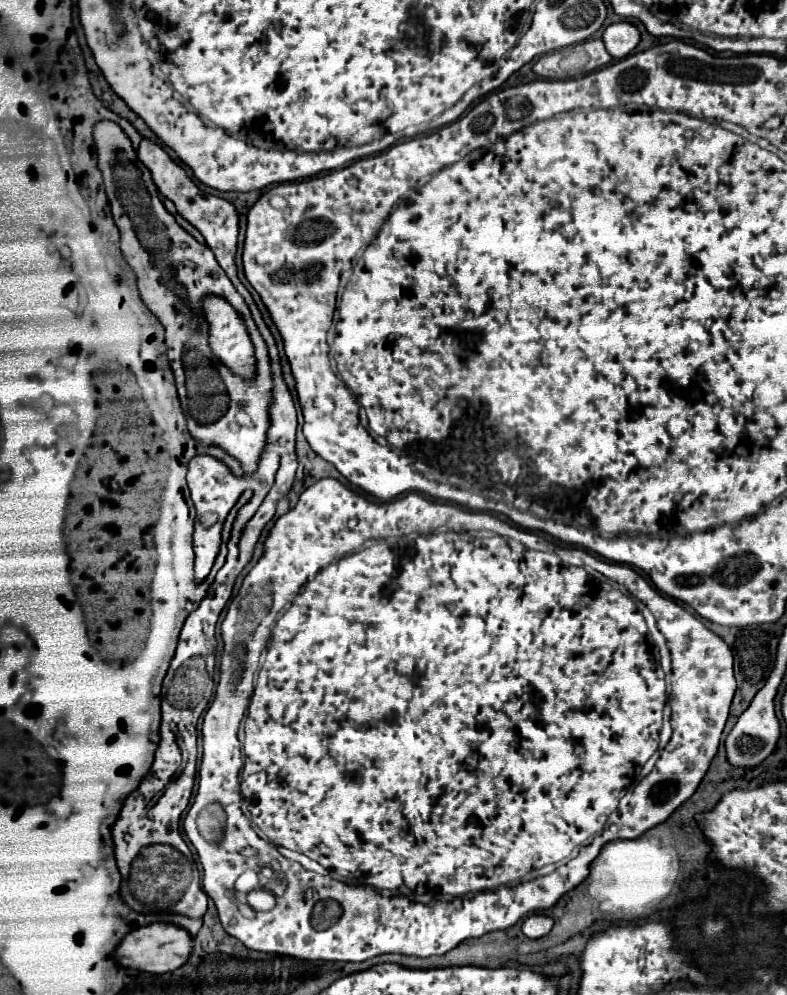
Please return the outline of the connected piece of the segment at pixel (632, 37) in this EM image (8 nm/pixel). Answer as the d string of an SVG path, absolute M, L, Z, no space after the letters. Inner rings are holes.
M627 21L613 23L605 29L603 43L605 43L605 49L609 51L609 55L613 59L623 59L637 47L639 31L635 25L627 23Z

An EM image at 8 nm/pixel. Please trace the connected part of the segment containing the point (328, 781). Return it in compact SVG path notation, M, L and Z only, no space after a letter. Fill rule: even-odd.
M321 479L321 481L317 481L317 483L315 483L315 485L311 485L311 487L307 487L307 489L305 489L305 491L303 491L303 493L301 493L301 497L299 497L299 501L297 501L297 505L295 505L295 507L293 507L293 509L291 509L291 511L289 511L289 513L285 513L285 515L281 515L281 517L279 517L279 519L277 519L277 521L275 521L275 525L273 525L273 527L271 527L271 529L269 529L269 533L267 533L267 537L265 537L265 541L263 541L263 555L261 555L261 557L259 557L259 561L257 561L257 563L255 563L255 567L253 567L253 569L251 569L251 571L249 571L249 573L247 573L247 575L245 575L245 579L243 579L243 585L241 585L241 589L239 589L239 593L237 593L237 597L235 597L235 599L233 599L233 601L231 601L231 605L229 605L229 611L227 611L227 617L225 617L225 621L223 621L223 625L221 625L221 635L223 635L223 655L221 655L221 681L219 681L219 687L217 687L217 693L215 693L215 701L213 701L213 705L211 705L211 707L209 707L209 711L207 711L207 713L205 713L205 719L203 719L203 725L205 725L205 727L203 727L203 765L201 765L201 769L199 769L199 791L197 791L197 797L195 797L195 803L193 803L193 805L191 805L191 809L189 809L189 813L187 813L187 817L185 817L185 821L183 821L183 829L185 829L185 833L187 833L187 837L189 837L189 841L191 841L191 843L193 843L193 847L195 847L195 849L197 849L197 855L199 855L199 859L201 859L201 865L203 865L203 871L205 871L205 875L203 875L203 889L205 889L205 893L207 893L207 895L209 895L209 897L210 897L210 898L211 898L211 899L212 899L212 900L213 900L213 901L215 901L215 902L214 902L214 904L215 904L215 907L217 907L217 911L219 911L219 919L221 919L221 923L223 923L223 927L225 927L225 931L227 931L227 933L229 933L229 935L231 935L231 937L235 937L235 939L239 939L239 941L241 941L241 943L243 943L243 945L245 945L245 947L247 947L247 949L255 949L255 951L263 951L263 953L277 953L277 955L289 955L289 957L295 957L295 959L307 959L307 961L365 961L365 959L371 959L371 957L377 957L377 955L383 955L383 953L399 953L399 955L415 955L415 957L431 957L431 955L441 955L441 953L445 953L445 951L451 951L451 949L453 949L453 947L457 947L457 945L459 945L459 943L461 943L461 941L465 941L465 939L471 939L471 937L481 937L481 935L485 935L485 933L491 933L491 931L499 931L499 929L509 929L509 927L513 927L513 925L515 925L515 923L517 923L517 921L519 921L519 919L523 919L523 917L525 917L525 915L527 915L527 913L531 913L531 911L535 911L535 909L549 909L549 907L553 907L553 905L555 905L555 903L557 903L557 901L559 901L559 899L561 899L561 897L563 897L563 895L565 895L565 893L567 893L567 891L571 891L571 889L575 889L575 887L577 887L577 885L579 885L579 883L581 883L581 881L583 881L583 879L585 879L585 877L587 877L587 875L589 875L589 863L591 863L591 861L593 861L593 859L595 859L595 857L597 857L597 853L599 853L599 849L601 849L601 847L603 847L603 845L605 845L605 843L609 843L609 841L613 841L613 839L637 839L637 837L639 837L639 835L641 835L641 833L645 833L645 831L647 831L647 829L651 829L651 827L655 827L655 819L657 819L657 825L659 825L659 823L663 823L663 821L665 821L665 819L667 819L667 817L669 817L669 815L671 815L671 813L673 813L673 811L675 811L675 809L677 809L677 807L679 807L679 805L681 805L681 803L685 803L685 801L687 801L687 799L689 799L689 797L691 797L691 795L693 795L693 793L695 793L695 789L697 789L697 785L699 785L699 783L701 783L701 779L703 779L703 775L705 775L705 773L707 773L707 769L709 769L709 763L711 763L711 759L713 759L713 757L715 757L715 753L717 753L717 749L719 749L719 741L721 741L721 733L723 733L723 727L725 727L725 721L727 721L727 715L729 715L729 705L731 705L731 699L733 699L733 695L735 695L735 675L733 675L733 653L731 653L731 649L729 649L729 645L727 645L727 643L725 643L725 641L723 641L723 639L721 639L721 637L719 637L719 635L715 635L715 633L713 633L713 631L709 631L709 629L707 629L707 627L705 627L705 625L703 625L703 623L701 623L701 621L699 621L699 619L697 619L697 617L693 617L693 615L691 615L691 613L687 613L687 611L685 611L685 609L683 609L683 607L681 607L681 605L677 605L677 603L675 603L675 601L673 601L673 599L669 599L669 597L665 597L665 595L661 595L661 593L659 593L659 591L657 591L657 589L655 589L655 587L651 587L651 585L649 585L649 581L647 581L647 579L645 579L645 577L643 577L643 575L641 575L641 573L637 573L637 571L633 571L633 569L631 569L631 567L627 567L627 565L613 565L613 564L615 564L615 563L612 563L612 562L611 562L611 563L610 563L610 562L608 562L608 563L607 563L607 562L606 562L606 561L602 561L602 560L600 560L600 559L599 559L599 558L598 558L598 557L597 557L597 556L595 556L595 555L593 555L593 554L591 554L591 553L590 553L590 552L588 552L588 551L586 551L586 550L585 550L585 549L583 549L583 548L580 548L580 547L575 547L575 546L574 546L574 547L572 547L572 546L565 546L565 545L563 545L563 544L561 544L561 546L560 546L560 544L559 544L559 543L557 543L557 542L555 542L555 541L551 541L551 540L549 540L549 539L548 539L548 538L547 538L547 537L545 537L545 536L544 536L544 535L542 535L542 534L540 534L540 533L538 533L538 532L535 532L535 531L531 531L531 530L527 530L527 529L524 529L524 528L521 528L521 529L520 529L520 528L519 528L519 527L517 527L517 526L515 526L515 525L511 525L511 523L507 523L507 521L501 521L501 519L497 519L497 517L495 517L495 515L489 515L489 513L488 513L488 512L487 512L487 511L470 511L470 510L468 510L468 509L467 509L467 508L464 508L464 507L462 507L462 506L460 506L460 504L457 504L457 503L453 503L453 502L445 502L445 501L442 501L442 500L439 500L439 499L434 499L434 498L432 498L432 497L431 497L431 499L428 499L428 498L429 498L429 496L428 496L428 495L426 495L426 494L422 494L422 493L420 493L420 492L417 492L417 491L409 491L409 492L407 492L407 493L402 493L402 494L401 494L401 495L398 495L398 496L397 496L397 497L395 497L395 499L391 499L391 501L382 501L382 500L380 500L380 499L377 499L377 498L376 498L376 497L373 497L373 499L367 499L367 493L364 493L364 492L365 492L365 491L362 491L362 490L361 490L361 492L360 492L360 493L359 493L359 489L358 489L358 491L357 491L357 492L354 492L354 491L352 491L352 490L351 490L351 489L347 489L347 487L345 487L345 485L341 485L341 483L339 483L339 481L337 481L337 479ZM405 535L407 535L407 537L405 537L405 539L401 539L401 541L397 541L397 543L391 543L391 541L389 541L389 539L386 539L386 538L388 538L388 537L400 537L400 536L405 536ZM373 540L374 540L374 541L377 541L377 543L375 543L375 545L371 545L371 549L359 549L359 547L361 547L361 548L362 548L362 547L364 547L364 546L365 546L365 547L366 547L366 546L368 546L368 541L370 541L370 542L371 542L371 541L373 541ZM629 596L631 596L631 597L632 597L632 598L633 598L633 599L634 599L634 600L635 600L635 601L637 601L637 602L639 602L639 603L640 603L640 602L641 602L641 603L643 603L643 610L639 610L639 607L637 607L637 603L635 603L635 601L633 601L633 599L631 599L631 597L629 597ZM291 597L293 597L293 603L289 603L289 609L285 609L285 613L283 613L283 617L281 617L281 619L277 619L277 621L275 621L275 617L277 617L277 613L279 613L279 609L281 609L281 607L283 607L283 605L285 605L285 603L287 603L287 601L291 601ZM664 635L665 635L665 639L667 639L667 645L669 645L669 649L671 649L671 659L673 659L673 683L671 683L671 695L669 695L669 705L671 705L671 708L670 708L670 706L669 706L669 705L668 705L668 704L666 704L666 705L665 705L665 703L667 703L667 691L666 691L666 683L665 683L665 673L664 673L664 672L663 672L663 669L661 669L661 665L659 665L659 661L657 661L657 657L655 657L655 653L654 653L654 652L653 652L653 651L655 651L655 649L659 649L659 638L662 638L662 637L659 637L659 636L664 636ZM251 641L255 641L255 657L259 657L259 659L260 659L260 656L261 656L261 654L260 654L260 655L259 655L259 649L263 649L263 645L266 645L266 647L265 647L265 649L263 649L263 651L264 651L264 650L266 650L266 654L267 654L267 659L265 659L265 665L263 665L263 667L261 667L261 668L259 668L259 661L258 661L258 670L257 670L257 672L256 672L256 674L255 674L255 678L254 678L254 688L255 688L255 689L253 689L253 673L255 673L255 657L251 657L251 655L249 655L249 653L245 653L245 647L251 647ZM237 667L241 667L241 673L239 673L239 675L235 675L235 669L237 669ZM659 731L661 731L661 732L660 732L660 741L661 741L661 747L663 747L663 746L664 746L664 745L665 745L665 743L667 743L667 742L668 742L668 741L669 741L669 739L670 739L670 737L671 737L671 741L669 741L669 743L667 743L667 747L665 747L665 749L663 749L663 751L661 751L661 757L660 757L660 755L658 755L658 754L656 754L656 753L657 753L657 751L658 751L658 750L659 750ZM443 845L481 845L481 847L443 847ZM273 863L277 863L277 865L279 865L279 871L277 871L277 873L281 873L281 875L283 875L283 877L281 877L281 881L283 881L283 883L285 883L285 887L287 887L287 889L285 889L285 893L283 893L283 897L279 897L279 899L277 899L277 903L275 903L275 907L273 907L273 909L270 909L270 898L271 898L271 892L269 892L269 891L267 891L267 889L265 889L265 888L259 888L259 887L261 887L261 886L262 886L262 883L263 883L263 884L264 884L264 882L265 882L265 880L264 880L264 879L266 879L266 882L267 882L267 879L269 879L269 880L270 880L270 879L272 879L272 878L275 878L275 876L276 876L276 875L275 875L275 871L274 871L274 869L273 869ZM425 893L426 893L426 894L429 894L429 895L430 895L430 896L431 896L431 897L432 897L432 898L433 898L433 899L427 899L427 901L425 901Z

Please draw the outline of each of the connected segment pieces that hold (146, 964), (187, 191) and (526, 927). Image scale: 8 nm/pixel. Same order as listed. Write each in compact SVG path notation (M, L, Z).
M151 923L133 929L117 947L117 959L123 967L147 971L147 973L167 973L175 971L189 961L193 953L193 937L179 925L173 923Z
M147 139L141 141L141 145L139 145L139 149L137 149L137 155L139 155L139 161L143 161L143 165L147 165L147 169L151 171L153 181L155 181L159 193L163 193L169 201L173 201L175 207L177 207L177 213L179 213L183 219L187 219L195 229L199 229L199 233L203 235L207 247L215 253L215 259L217 259L219 265L225 269L225 273L227 273L227 277L231 279L231 283L235 285L235 289L237 289L237 291L243 295L243 299L247 301L247 305L249 305L249 309L251 309L251 315L253 315L253 319L255 319L255 323L257 323L257 327L259 327L259 333L261 333L263 339L267 341L267 349L269 349L269 357L271 357L271 377L273 377L273 401L271 401L271 405L295 405L295 403L293 403L293 397L291 397L287 385L285 385L285 381L283 381L281 377L277 377L279 353L277 353L277 347L275 347L275 339L273 339L273 335L269 333L267 325L263 323L261 313L259 313L259 309L257 309L251 293L245 289L245 285L243 285L243 283L239 281L239 277L237 277L235 251L237 251L239 219L237 219L235 207L233 207L229 201L221 199L221 197L203 195L203 193L199 191L199 187L193 183L193 179L185 173L185 169L179 167L179 165L167 155L167 151L161 149L157 143L147 141Z
M531 915L525 919L523 923L523 933L529 937L529 939L539 939L539 937L545 937L553 927L553 919L551 917L545 917L545 915Z

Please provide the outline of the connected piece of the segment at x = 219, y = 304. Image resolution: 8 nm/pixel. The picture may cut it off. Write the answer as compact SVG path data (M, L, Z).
M209 295L203 299L203 313L209 323L209 343L217 359L221 359L227 367L231 367L241 377L253 377L255 375L255 359L253 359L253 343L245 331L245 325L239 317L239 313L217 295Z

